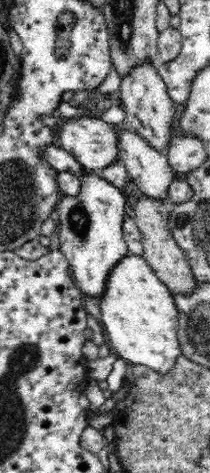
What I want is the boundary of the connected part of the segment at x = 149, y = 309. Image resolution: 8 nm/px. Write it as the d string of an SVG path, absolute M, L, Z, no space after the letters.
M132 253L120 258L106 278L106 288L100 294L100 314L112 352L128 364L144 365L166 374L180 357L175 326L178 311L171 290L157 277L148 261Z

